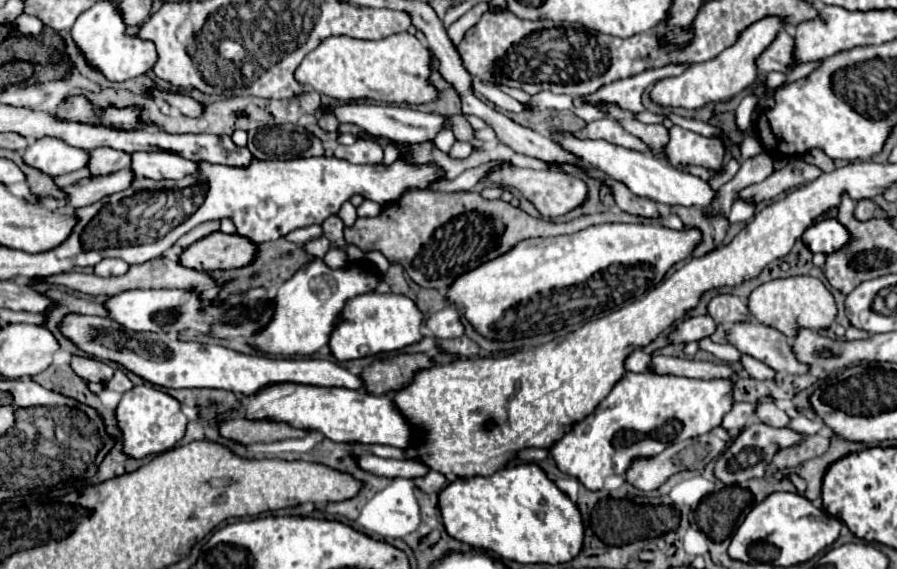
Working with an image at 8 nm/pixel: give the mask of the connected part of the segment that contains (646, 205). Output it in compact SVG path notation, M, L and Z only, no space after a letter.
M604 176L604 182L612 188L614 200L616 200L620 210L624 210L628 214L634 214L634 216L642 216L642 218L660 218L660 212L658 212L658 208L656 208L656 204L652 200L632 194L624 184L614 182L608 176Z

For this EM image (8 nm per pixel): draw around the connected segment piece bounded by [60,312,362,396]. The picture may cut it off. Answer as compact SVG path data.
M66 314L60 322L60 332L72 340L82 352L98 360L118 362L136 376L164 388L222 388L238 394L254 394L260 388L276 382L298 382L312 386L342 386L350 390L360 390L362 380L356 374L340 368L330 360L318 358L268 358L268 356L250 356L238 354L234 350L198 344L198 342L180 342L172 340L166 334L154 332L130 332L122 328L112 318L102 316L84 316L84 314Z

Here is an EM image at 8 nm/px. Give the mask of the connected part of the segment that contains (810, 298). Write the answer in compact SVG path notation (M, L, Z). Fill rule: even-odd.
M812 276L776 278L766 284L760 284L748 296L748 310L754 320L780 330L786 336L794 336L798 328L810 328L810 330L828 328L830 324L834 324L836 318L834 296L818 278Z

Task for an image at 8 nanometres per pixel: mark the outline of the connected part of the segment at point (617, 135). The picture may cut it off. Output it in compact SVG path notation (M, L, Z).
M602 118L602 120L594 120L590 122L582 132L574 132L578 138L602 138L614 144L620 144L624 148L632 148L632 150L640 150L640 152L648 152L648 148L644 146L644 142L632 134L628 134L616 120L612 118Z

